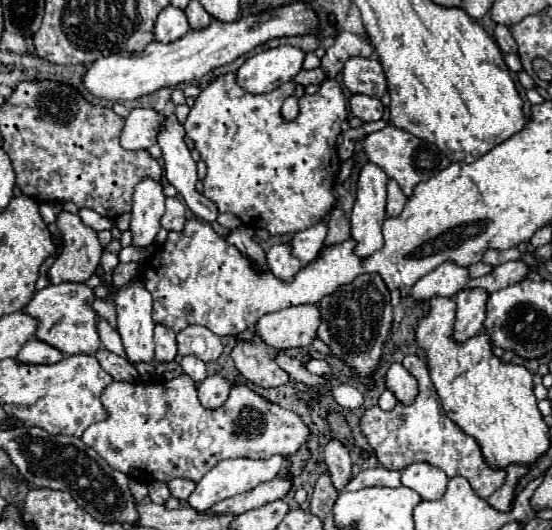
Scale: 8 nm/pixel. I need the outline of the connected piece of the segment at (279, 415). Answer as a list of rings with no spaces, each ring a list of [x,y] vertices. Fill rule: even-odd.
[[[182,374],[174,380],[156,380],[156,382],[112,382],[104,388],[100,402],[108,414],[108,418],[90,424],[84,430],[84,444],[94,448],[112,468],[124,472],[126,476],[150,482],[170,482],[174,478],[190,478],[194,482],[200,482],[204,472],[208,468],[216,466],[224,458],[270,458],[274,454],[280,454],[284,458],[294,456],[302,446],[306,446],[310,438],[310,426],[292,410],[284,410],[278,404],[272,404],[258,396],[256,392],[248,390],[246,386],[234,386],[230,390],[230,396],[226,404],[218,410],[206,410],[198,402],[198,392],[190,376]]]

